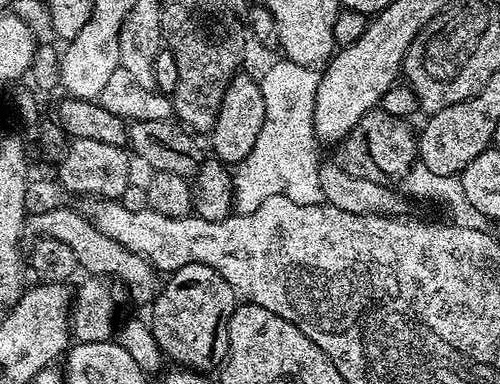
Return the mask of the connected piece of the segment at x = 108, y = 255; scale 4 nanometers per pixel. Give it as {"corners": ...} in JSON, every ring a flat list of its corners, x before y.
{"corners":[[65,207,54,211,28,213,24,219,24,233,32,239,49,237,58,239,58,243,66,243,66,247,74,251,76,264,83,272,85,269,85,274,101,279,120,277,121,283,128,288,129,295,136,301,151,302,158,292,158,273,152,268,151,263,142,255,122,247,122,243,110,239,110,235,102,235,102,231,95,229,77,208,74,210]]}

